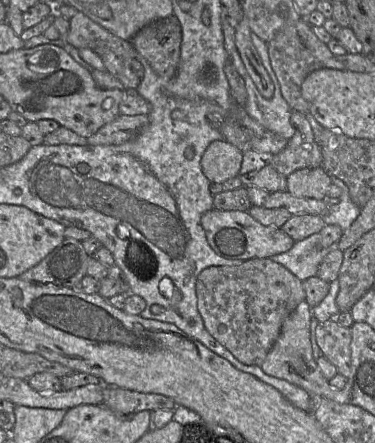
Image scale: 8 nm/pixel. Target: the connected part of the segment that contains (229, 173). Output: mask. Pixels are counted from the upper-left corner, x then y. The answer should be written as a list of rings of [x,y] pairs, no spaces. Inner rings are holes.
[[[226,141],[212,142],[201,159],[201,169],[211,183],[224,183],[240,175],[243,152]]]

